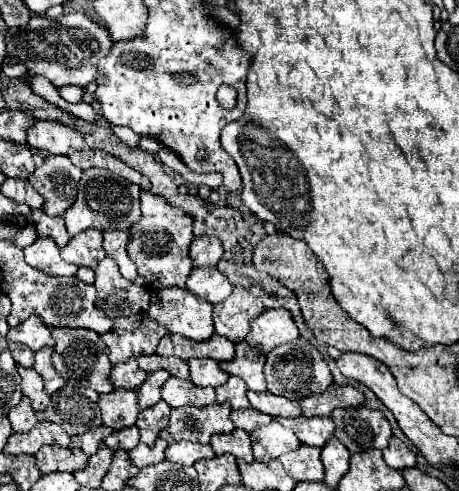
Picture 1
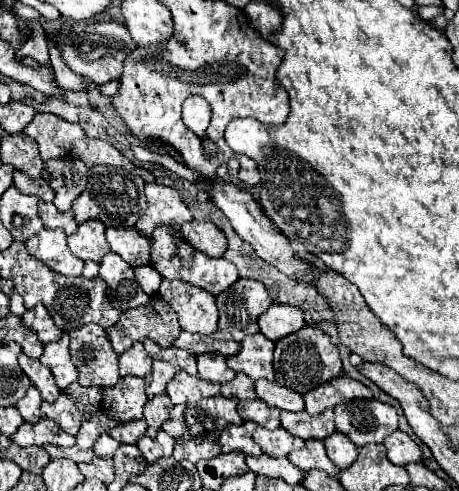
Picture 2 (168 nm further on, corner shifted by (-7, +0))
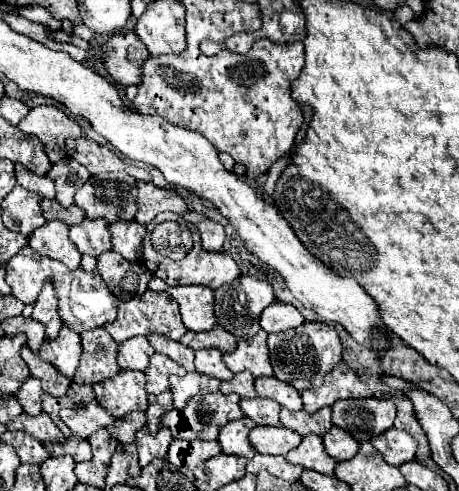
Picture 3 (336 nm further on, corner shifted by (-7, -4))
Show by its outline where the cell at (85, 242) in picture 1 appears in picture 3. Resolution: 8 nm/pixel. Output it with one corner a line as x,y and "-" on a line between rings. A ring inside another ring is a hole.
84,219
84,223
72,225
70,241
78,247
80,253
94,255
94,257
112,249
108,223
104,219

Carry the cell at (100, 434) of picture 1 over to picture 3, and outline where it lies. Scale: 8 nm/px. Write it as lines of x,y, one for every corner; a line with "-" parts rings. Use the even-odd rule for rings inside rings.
96,399
82,407
62,409
60,419
70,427
74,435
80,435
82,439
88,439
88,435
114,423
114,417
110,415
110,411
106,411

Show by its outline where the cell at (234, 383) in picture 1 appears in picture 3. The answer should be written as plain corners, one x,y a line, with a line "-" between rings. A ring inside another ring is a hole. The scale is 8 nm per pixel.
248,371
236,373
230,381
222,381
222,383
220,383
220,391
222,391
224,395
238,393
240,397
256,397
254,377
252,377

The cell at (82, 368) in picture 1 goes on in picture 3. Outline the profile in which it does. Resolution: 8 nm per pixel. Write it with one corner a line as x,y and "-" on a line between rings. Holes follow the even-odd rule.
90,329
82,333
82,355
80,355
80,363
76,367
74,373
74,383
100,383
104,377
112,377
120,371
118,363
116,363
116,353
118,353
118,343
104,331
104,329

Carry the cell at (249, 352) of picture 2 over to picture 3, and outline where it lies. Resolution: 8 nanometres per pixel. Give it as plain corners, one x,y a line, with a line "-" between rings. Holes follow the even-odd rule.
260,329
254,337
250,339
238,339
238,347
230,353
224,353
224,363
232,373
240,371
250,371
254,377
272,375
272,365
270,365
270,355
266,347
266,331

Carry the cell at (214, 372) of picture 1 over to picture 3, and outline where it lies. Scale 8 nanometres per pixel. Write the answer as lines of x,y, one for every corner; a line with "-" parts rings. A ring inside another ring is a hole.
200,349
196,351
196,359
194,359
196,371
204,373
204,375
212,375
220,381
228,381
232,379
232,371
222,363
222,353
218,349

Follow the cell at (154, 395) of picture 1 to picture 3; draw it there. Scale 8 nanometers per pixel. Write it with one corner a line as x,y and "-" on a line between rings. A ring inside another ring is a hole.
154,353
150,357
150,365
148,365
148,369
144,373
146,373
146,379
148,379
146,391
148,393
162,393
162,391
166,391
170,387
168,377
170,375
186,375
186,369
180,367
170,357

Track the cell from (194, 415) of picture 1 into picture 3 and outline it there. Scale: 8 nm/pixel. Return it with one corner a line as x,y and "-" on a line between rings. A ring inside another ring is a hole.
236,393
194,395
182,409
168,411
162,417
162,425
178,439
218,439
220,427
244,417
238,401
240,397

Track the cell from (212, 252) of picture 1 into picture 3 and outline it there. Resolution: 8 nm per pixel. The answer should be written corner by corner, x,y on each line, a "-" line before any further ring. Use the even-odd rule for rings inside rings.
190,213
188,219
192,223
196,223
198,231
200,231
200,237
202,237
202,247
206,251
222,251
222,245
224,245
224,227
204,215
198,215
198,213

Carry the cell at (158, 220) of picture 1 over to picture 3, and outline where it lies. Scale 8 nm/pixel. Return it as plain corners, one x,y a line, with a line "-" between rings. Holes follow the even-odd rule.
138,181
138,197
136,197
136,221
138,223
150,223
150,209
164,209
164,211
174,211
174,213
184,213
188,207
184,199
174,191
174,189
162,189
156,187
154,183
144,183

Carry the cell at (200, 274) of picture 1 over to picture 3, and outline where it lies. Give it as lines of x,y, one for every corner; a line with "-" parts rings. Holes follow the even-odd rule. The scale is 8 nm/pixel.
188,223
192,233
194,233
194,247
192,251
182,259
182,261
172,261
168,257
162,257
152,245
150,245
150,235
146,233
144,239
142,239
142,247
144,247
144,255
142,255
142,261
144,265
148,267
148,271
152,271
152,275
160,277
166,285
206,285
210,289
218,289
226,283
232,283
238,275
240,275
240,269
236,265
236,261
224,253
224,251
216,251
216,253
210,253
210,251
204,251
202,243
200,243
200,235
196,231
196,227
192,223

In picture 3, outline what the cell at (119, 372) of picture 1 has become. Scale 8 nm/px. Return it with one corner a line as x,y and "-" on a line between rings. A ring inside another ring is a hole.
132,337
126,343
118,345
118,365
122,369
144,371
148,367
148,359
152,355
154,355
154,351
146,337

